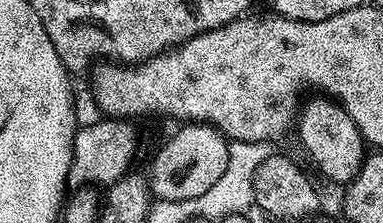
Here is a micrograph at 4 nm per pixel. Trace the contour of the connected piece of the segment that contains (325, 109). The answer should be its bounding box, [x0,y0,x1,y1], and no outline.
[297,96,365,184]

